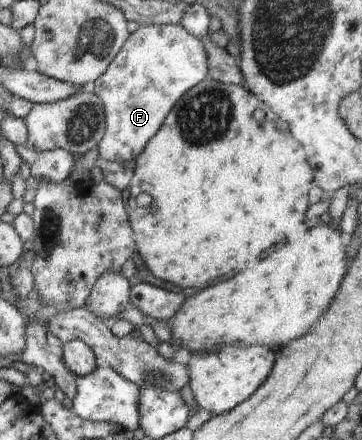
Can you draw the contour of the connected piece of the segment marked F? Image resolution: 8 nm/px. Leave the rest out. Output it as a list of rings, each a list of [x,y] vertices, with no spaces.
[[[167,24],[140,26],[136,32],[129,34],[128,39],[116,59],[108,66],[106,73],[95,82],[85,85],[94,92],[104,106],[106,114],[104,137],[98,144],[99,158],[109,163],[135,162],[154,138],[160,126],[166,120],[174,104],[188,92],[201,84],[208,76],[208,52],[200,38],[188,32],[181,25]]]

